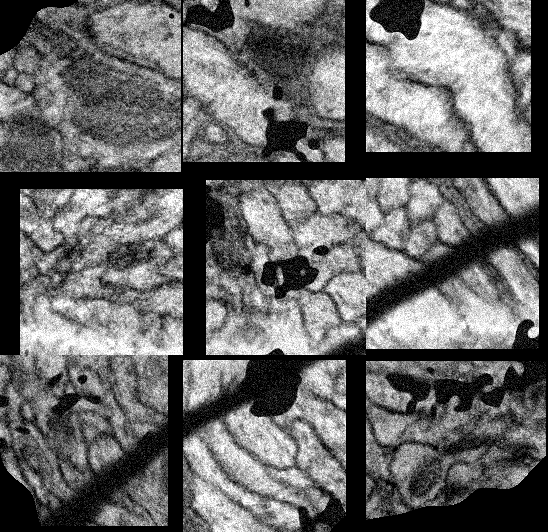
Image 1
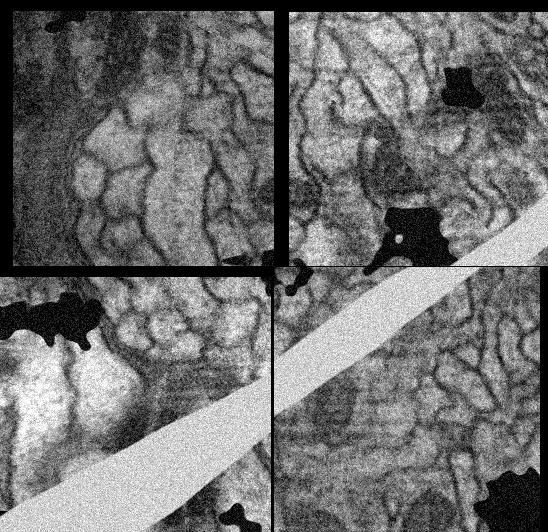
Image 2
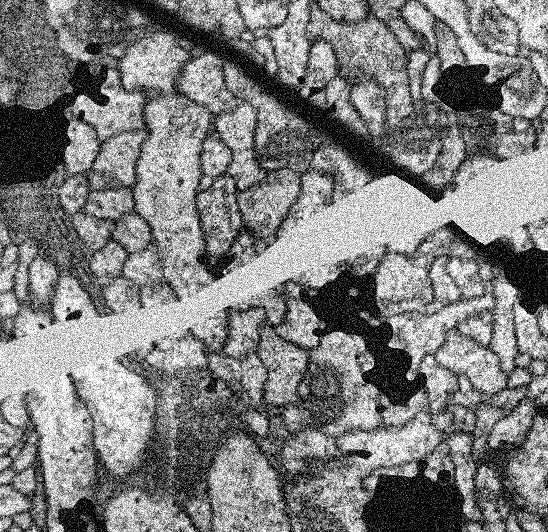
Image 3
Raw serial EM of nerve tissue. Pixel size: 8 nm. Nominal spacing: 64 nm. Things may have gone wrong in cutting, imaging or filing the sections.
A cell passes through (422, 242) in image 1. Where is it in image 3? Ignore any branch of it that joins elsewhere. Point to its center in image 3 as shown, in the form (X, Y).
(111, 205)

